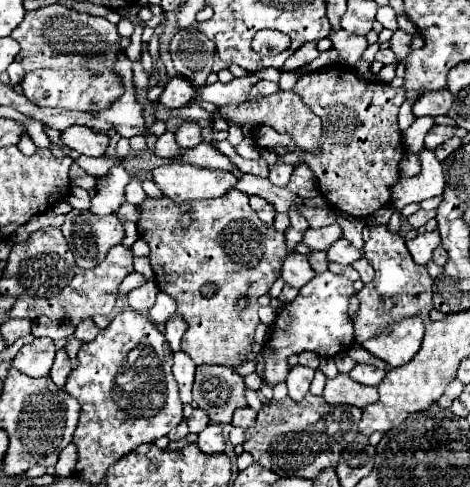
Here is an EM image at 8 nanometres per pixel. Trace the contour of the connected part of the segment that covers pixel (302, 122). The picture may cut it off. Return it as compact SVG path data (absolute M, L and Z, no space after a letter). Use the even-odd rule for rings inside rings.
M277 91L277 93L267 95L267 97L253 101L253 103L225 105L225 107L219 107L217 111L223 119L231 119L237 125L247 125L247 123L269 125L279 133L289 133L301 149L305 149L309 153L317 153L319 139L321 139L321 119L315 113L311 113L311 109L307 109L303 99L299 95L295 95L293 91Z

